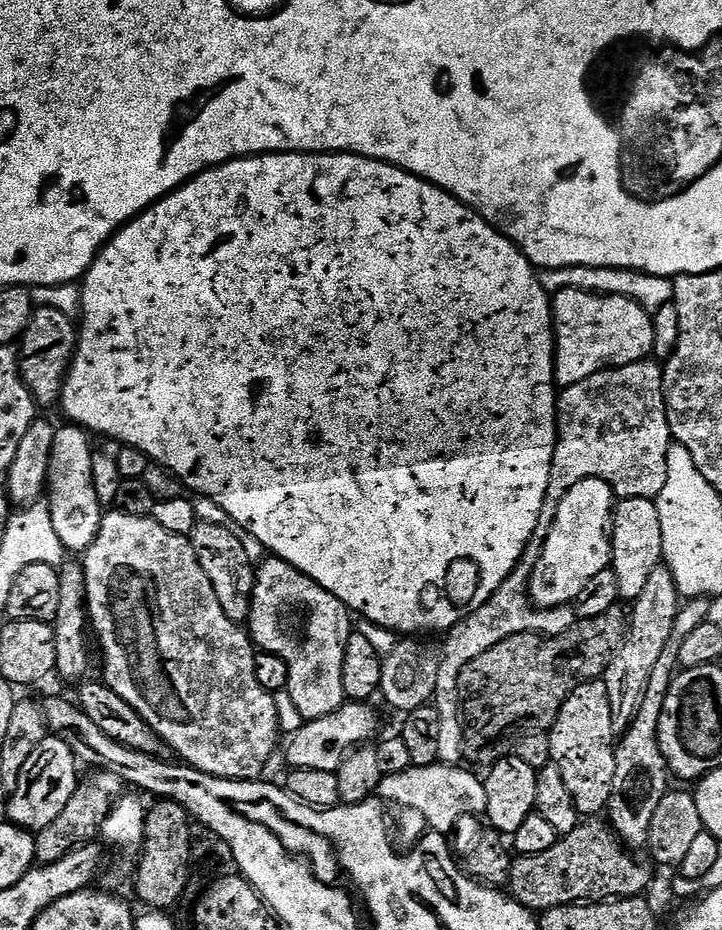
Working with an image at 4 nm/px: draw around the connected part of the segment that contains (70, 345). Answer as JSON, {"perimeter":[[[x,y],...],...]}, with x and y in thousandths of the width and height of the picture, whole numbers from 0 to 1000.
{"perimeter":[[[71,329],[62,334],[65,344],[55,338],[46,339],[26,384],[29,405],[57,440],[79,438],[84,433],[94,395],[108,374],[108,355],[101,351],[101,343]]]}

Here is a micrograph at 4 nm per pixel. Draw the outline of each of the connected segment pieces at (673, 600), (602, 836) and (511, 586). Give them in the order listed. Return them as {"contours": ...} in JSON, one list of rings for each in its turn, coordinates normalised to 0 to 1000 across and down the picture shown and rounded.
{"contours":[[[[902,624],[895,630],[892,641],[893,647],[903,649],[904,654],[886,655],[884,662],[875,662],[870,683],[863,691],[852,700],[843,714],[841,726],[841,737],[843,741],[843,753],[846,758],[861,757],[871,749],[871,743],[867,739],[868,731],[855,732],[855,727],[866,729],[877,726],[886,726],[888,734],[896,734],[903,719],[914,709],[920,696],[931,690],[931,682],[939,662],[939,641],[935,632],[925,628],[922,630],[910,630],[910,625]]],[[[832,876],[810,878],[792,896],[776,899],[759,916],[737,919],[716,919],[708,929],[702,949],[705,962],[735,981],[752,981],[765,975],[781,974],[788,970],[848,969],[859,965],[859,916],[850,908],[855,899],[843,883]]],[[[708,619],[698,625],[697,630],[686,637],[686,639],[662,655],[657,660],[647,662],[640,669],[632,671],[630,678],[648,680],[648,692],[654,696],[654,700],[644,703],[641,709],[630,711],[630,719],[637,722],[643,719],[647,712],[657,711],[658,708],[684,696],[693,689],[704,687],[717,681],[731,678],[747,678],[752,676],[753,662],[759,670],[767,671],[780,665],[784,671],[794,670],[798,665],[798,658],[794,653],[781,652],[776,655],[755,655],[742,658],[737,654],[737,649],[729,638],[720,637],[720,628],[715,624],[716,620]]]]}

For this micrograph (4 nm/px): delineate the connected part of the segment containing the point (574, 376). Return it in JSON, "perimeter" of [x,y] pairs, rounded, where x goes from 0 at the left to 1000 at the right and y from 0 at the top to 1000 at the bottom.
{"perimeter":[[[777,309],[774,313],[767,318],[767,344],[778,358],[778,378],[787,382],[787,387],[771,390],[771,410],[781,412],[783,409],[783,414],[791,415],[835,396],[856,396],[904,382],[909,353],[888,324],[874,318],[807,314],[803,310]]]}

